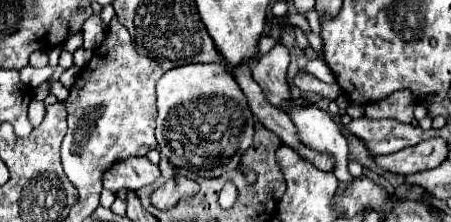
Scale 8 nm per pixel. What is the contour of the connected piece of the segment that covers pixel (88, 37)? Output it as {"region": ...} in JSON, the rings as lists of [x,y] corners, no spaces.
{"region":[[[91,16],[83,24],[83,30],[81,32],[83,32],[83,48],[95,50],[95,46],[99,46],[99,42],[103,42],[103,34],[107,30],[105,30],[105,24],[101,22],[99,16]]]}

